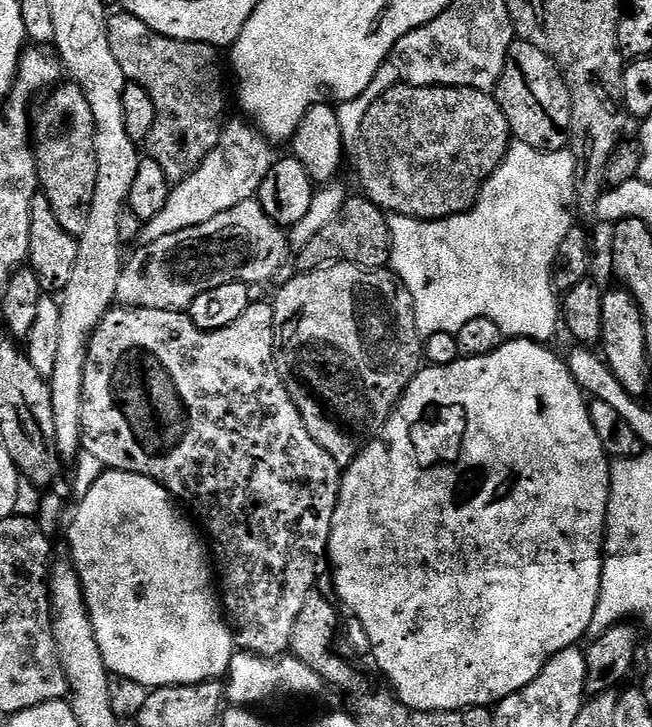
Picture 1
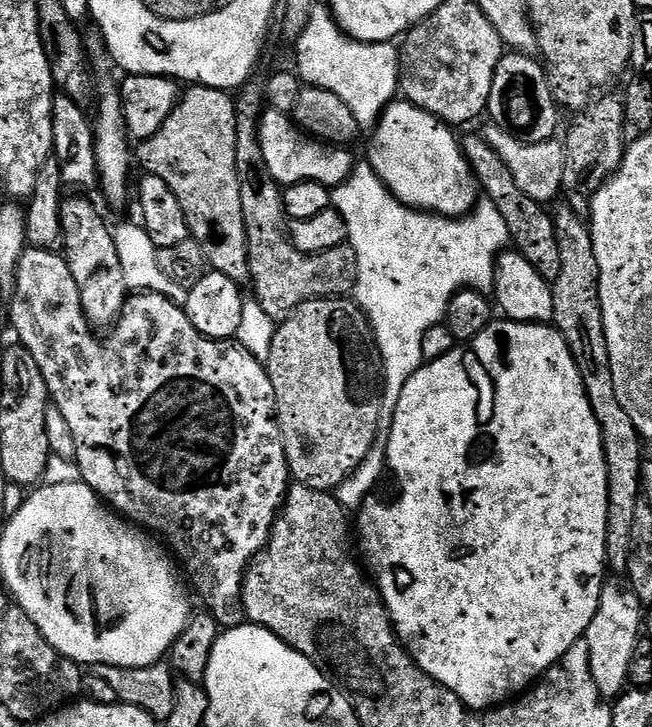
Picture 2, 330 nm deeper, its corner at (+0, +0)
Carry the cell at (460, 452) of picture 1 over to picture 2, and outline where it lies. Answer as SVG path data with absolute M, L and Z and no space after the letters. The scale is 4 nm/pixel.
M507 318L497 319L488 324L482 334L478 334L474 339L461 343L450 354L446 354L437 360L429 360L414 375L408 379L406 386L402 386L402 394L398 398L398 406L391 409L392 423L387 425L388 440L386 439L386 468L396 479L396 484L400 487L400 497L393 504L383 504L377 498L369 498L360 505L354 516L354 532L358 537L358 548L364 551L363 563L370 573L371 579L377 588L380 589L380 597L384 599L384 605L388 607L388 617L392 619L392 627L396 630L396 635L400 637L400 643L407 648L412 655L412 660L430 678L434 678L446 690L453 692L458 697L464 707L469 710L484 708L491 710L513 698L519 697L529 686L536 683L550 666L574 646L574 642L585 639L590 622L594 622L594 610L598 610L598 598L602 594L606 583L606 565L608 555L606 554L606 514L608 513L608 475L606 474L606 458L604 457L604 447L602 446L602 434L598 426L598 418L594 418L594 410L586 398L586 390L582 386L582 378L578 374L578 366L570 354L570 346L566 346L566 338L551 323L524 323L522 321L512 321Z

